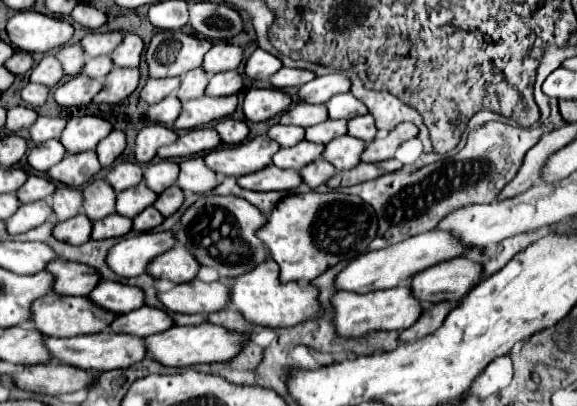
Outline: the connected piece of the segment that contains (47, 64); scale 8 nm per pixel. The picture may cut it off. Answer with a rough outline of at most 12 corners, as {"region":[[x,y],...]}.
{"region":[[46,54],[30,82],[52,88],[64,78],[62,64]]}

